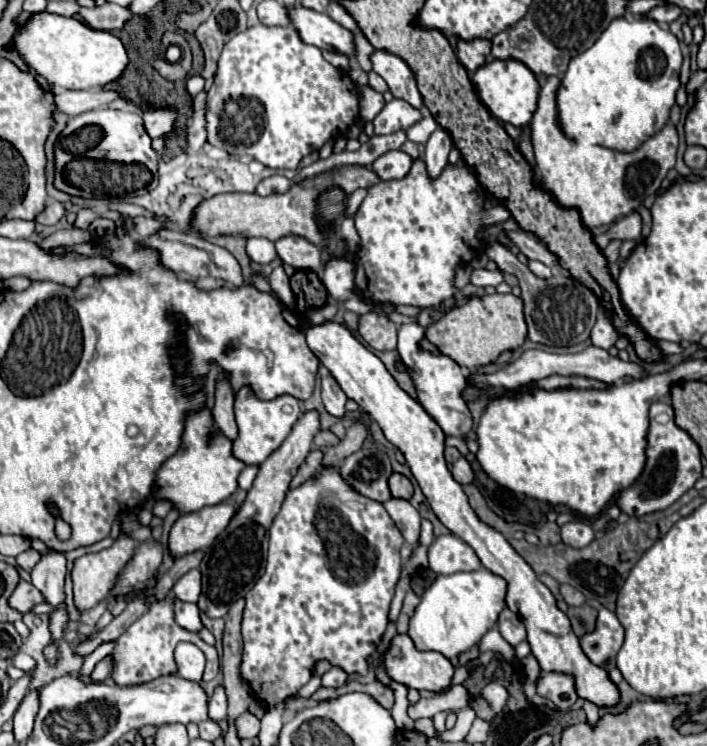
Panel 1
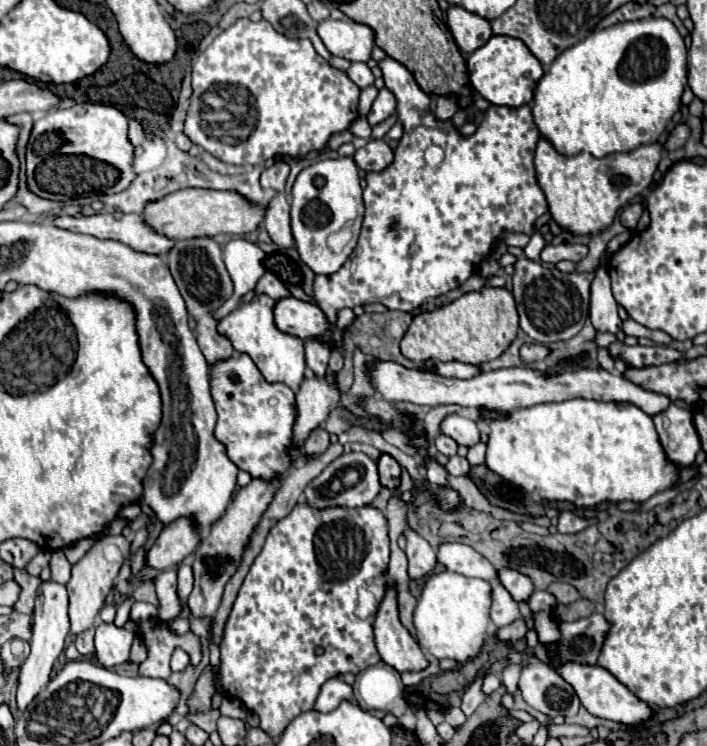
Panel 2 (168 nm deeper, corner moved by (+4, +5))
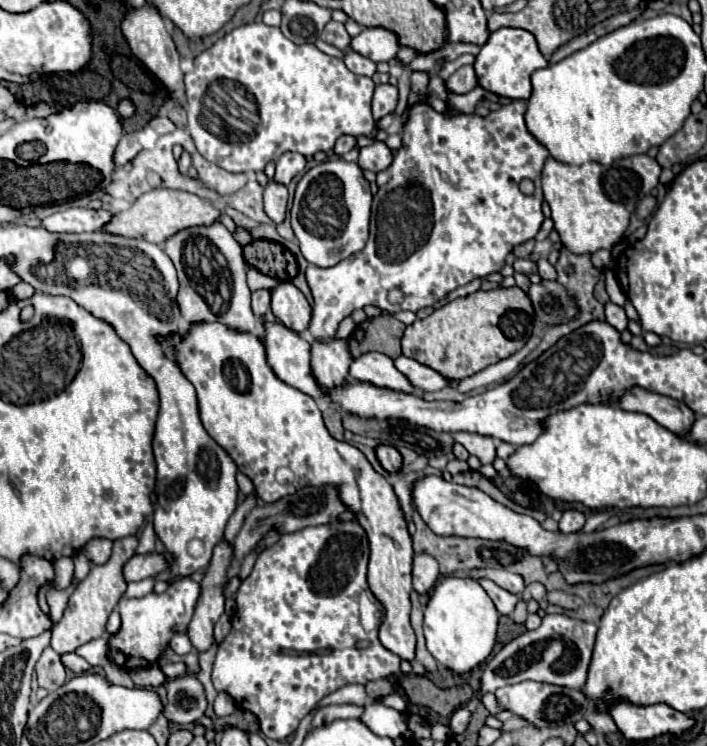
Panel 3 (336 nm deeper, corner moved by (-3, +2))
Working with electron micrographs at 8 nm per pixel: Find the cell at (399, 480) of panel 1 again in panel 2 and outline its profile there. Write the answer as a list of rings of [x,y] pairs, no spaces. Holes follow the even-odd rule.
[[[388,453],[380,455],[380,459],[378,459],[378,473],[380,473],[382,487],[386,487],[386,489],[392,491],[392,489],[396,489],[400,485],[400,473],[402,473],[402,469],[400,469],[398,461],[392,455],[388,455]]]

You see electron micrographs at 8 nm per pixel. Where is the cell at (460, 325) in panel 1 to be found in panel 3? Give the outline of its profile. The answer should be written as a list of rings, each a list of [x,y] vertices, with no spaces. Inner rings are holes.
[[[515,288],[479,290],[435,310],[425,320],[415,320],[403,334],[403,354],[451,380],[463,380],[525,346],[533,328],[529,296]]]

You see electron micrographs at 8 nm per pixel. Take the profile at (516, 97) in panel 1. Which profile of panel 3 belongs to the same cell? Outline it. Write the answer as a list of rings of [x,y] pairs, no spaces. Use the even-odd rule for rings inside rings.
[[[499,28],[491,32],[489,42],[481,46],[481,52],[475,58],[475,74],[479,80],[479,86],[487,92],[493,92],[501,98],[513,98],[513,100],[529,100],[531,96],[531,74],[539,68],[545,68],[549,62],[543,58],[543,54],[537,48],[537,42],[533,34],[519,28]]]

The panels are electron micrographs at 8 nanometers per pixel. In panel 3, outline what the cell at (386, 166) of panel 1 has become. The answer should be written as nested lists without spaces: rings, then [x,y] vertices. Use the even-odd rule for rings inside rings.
[[[375,140],[373,144],[359,150],[359,166],[363,170],[381,172],[381,170],[389,168],[391,162],[393,162],[393,152],[379,140]]]

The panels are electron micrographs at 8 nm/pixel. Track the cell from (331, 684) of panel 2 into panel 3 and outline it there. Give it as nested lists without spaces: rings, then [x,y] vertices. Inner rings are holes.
[[[331,704],[331,706],[323,706],[317,710],[317,714],[313,716],[313,726],[323,726],[329,724],[337,718],[359,718],[363,714],[363,706],[357,704]]]

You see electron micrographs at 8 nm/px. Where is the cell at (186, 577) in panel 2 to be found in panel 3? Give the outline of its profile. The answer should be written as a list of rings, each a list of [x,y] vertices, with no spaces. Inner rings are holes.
[[[183,578],[173,582],[167,592],[163,594],[147,594],[141,600],[133,598],[121,598],[119,600],[119,610],[123,610],[123,622],[121,630],[117,636],[109,638],[109,656],[115,664],[119,664],[125,670],[131,668],[143,668],[153,662],[157,662],[159,654],[167,648],[171,636],[175,632],[185,632],[191,616],[195,602],[199,598],[199,584],[191,578]]]

